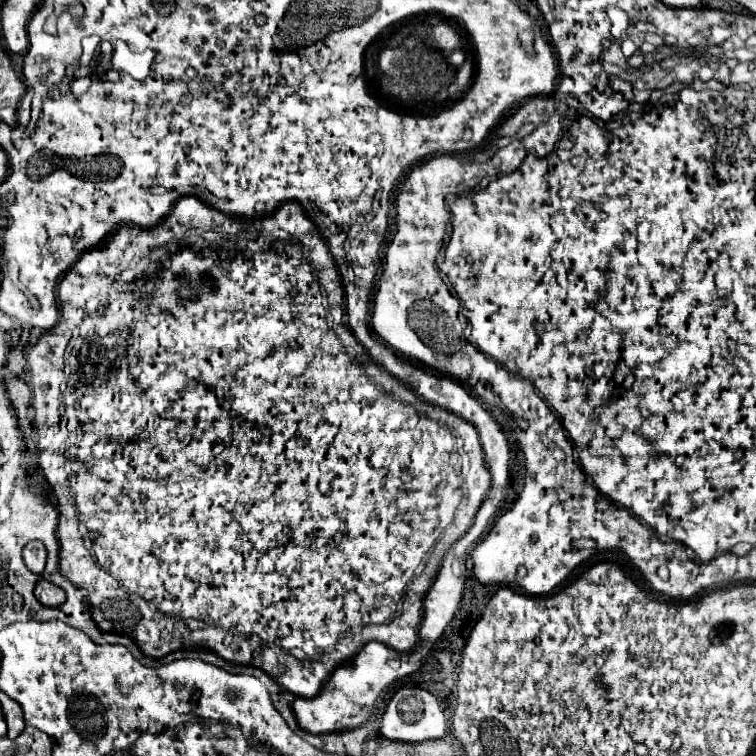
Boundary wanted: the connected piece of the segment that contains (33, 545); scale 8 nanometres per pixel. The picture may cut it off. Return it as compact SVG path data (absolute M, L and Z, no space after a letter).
M29 541L25 547L23 547L23 559L25 559L25 565L41 575L43 569L45 569L45 561L47 561L47 551L43 547L41 541Z

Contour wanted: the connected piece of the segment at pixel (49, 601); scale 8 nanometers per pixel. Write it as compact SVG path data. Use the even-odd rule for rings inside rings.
M39 579L35 585L35 597L45 605L45 607L61 607L65 603L65 591L45 579Z

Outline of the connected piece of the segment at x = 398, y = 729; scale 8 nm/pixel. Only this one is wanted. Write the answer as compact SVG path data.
M403 687L395 693L391 703L387 705L387 711L381 721L381 733L383 737L391 741L403 741L403 743L417 743L427 739L439 739L447 733L445 713L441 709L435 695L420 687Z

